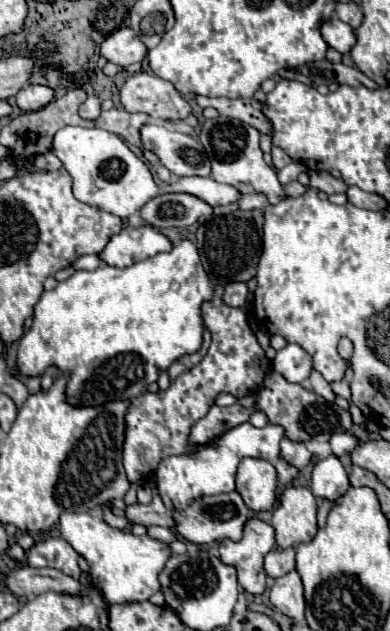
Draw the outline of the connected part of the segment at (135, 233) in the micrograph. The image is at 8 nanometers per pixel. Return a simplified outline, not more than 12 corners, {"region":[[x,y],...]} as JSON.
{"region":[[140,226],[112,236],[100,258],[116,268],[170,252],[162,232]]}

